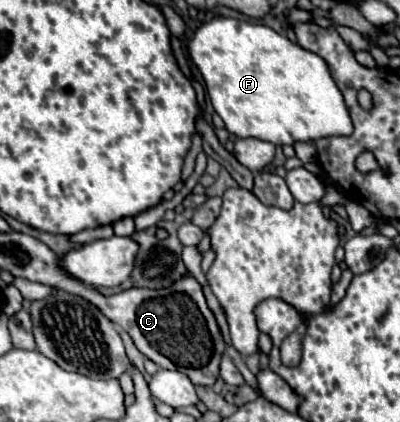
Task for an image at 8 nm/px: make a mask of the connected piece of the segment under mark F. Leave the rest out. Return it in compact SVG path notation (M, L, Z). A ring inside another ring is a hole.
M214 18L202 24L188 44L192 62L204 76L208 96L214 110L224 120L226 130L238 138L260 138L272 144L314 142L328 136L350 136L354 126L350 112L344 104L344 96L336 86L328 64L314 52L290 42L284 34L274 32L264 24L250 24L234 18Z

